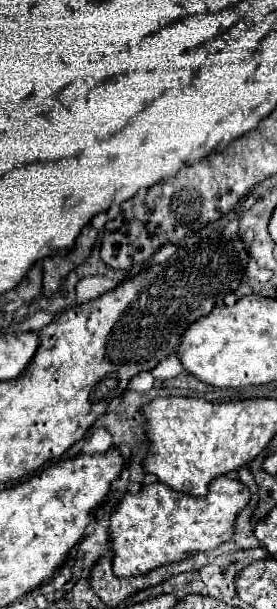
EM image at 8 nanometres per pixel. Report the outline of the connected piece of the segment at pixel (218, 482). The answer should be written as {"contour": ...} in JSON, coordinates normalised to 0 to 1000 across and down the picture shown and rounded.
{"contour":[[[827,782],[776,785],[755,798],[755,811],[733,818],[639,808],[581,791],[516,798],[502,811],[458,808],[401,847],[401,890],[408,890],[408,939],[415,939],[415,946],[430,946],[430,949],[509,946],[509,943],[531,943],[531,939],[588,929],[588,926],[646,923],[646,920],[668,920],[711,906],[783,900],[791,893],[819,890],[848,877],[848,851],[899,828],[899,821],[906,821],[899,801],[877,798],[863,788],[827,785]]]}

